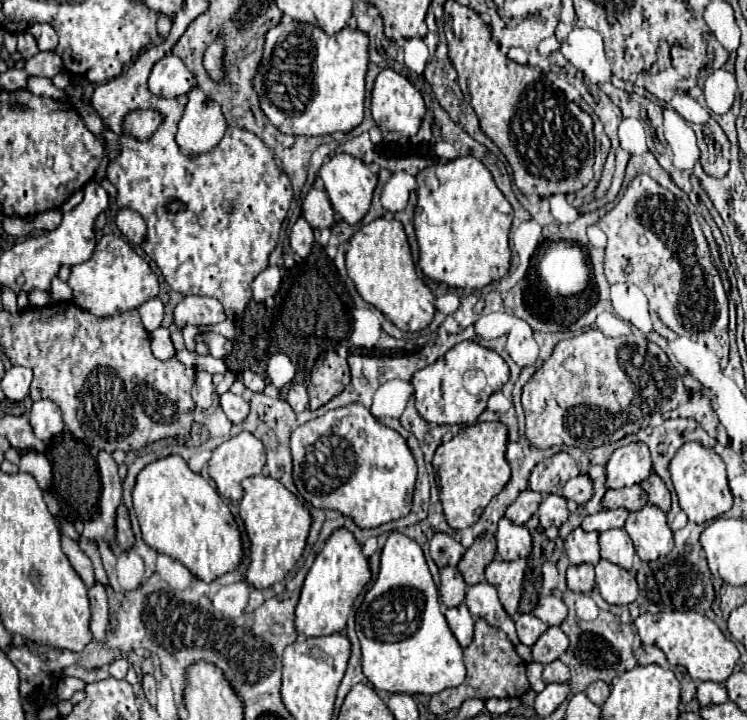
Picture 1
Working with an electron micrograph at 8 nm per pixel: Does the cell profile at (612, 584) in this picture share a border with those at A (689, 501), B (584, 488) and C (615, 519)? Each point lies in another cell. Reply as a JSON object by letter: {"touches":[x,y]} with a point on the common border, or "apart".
{"A":"apart","B":"apart","C":"apart"}

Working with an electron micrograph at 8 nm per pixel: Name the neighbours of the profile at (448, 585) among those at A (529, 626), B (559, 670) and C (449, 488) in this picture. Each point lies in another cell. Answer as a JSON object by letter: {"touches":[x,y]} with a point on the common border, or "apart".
{"A":"apart","B":"apart","C":"apart"}

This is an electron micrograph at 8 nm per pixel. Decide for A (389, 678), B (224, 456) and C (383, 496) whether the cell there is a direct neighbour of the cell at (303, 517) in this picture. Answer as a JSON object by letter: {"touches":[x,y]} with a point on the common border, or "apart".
{"A":"apart","B":{"touches":[244,479]},"C":{"touches":[303,500]}}

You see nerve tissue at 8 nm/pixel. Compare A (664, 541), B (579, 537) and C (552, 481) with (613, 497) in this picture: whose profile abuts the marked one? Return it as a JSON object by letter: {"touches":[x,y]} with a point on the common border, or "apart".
{"A":{"touches":[639,509]},"B":"apart","C":"apart"}

